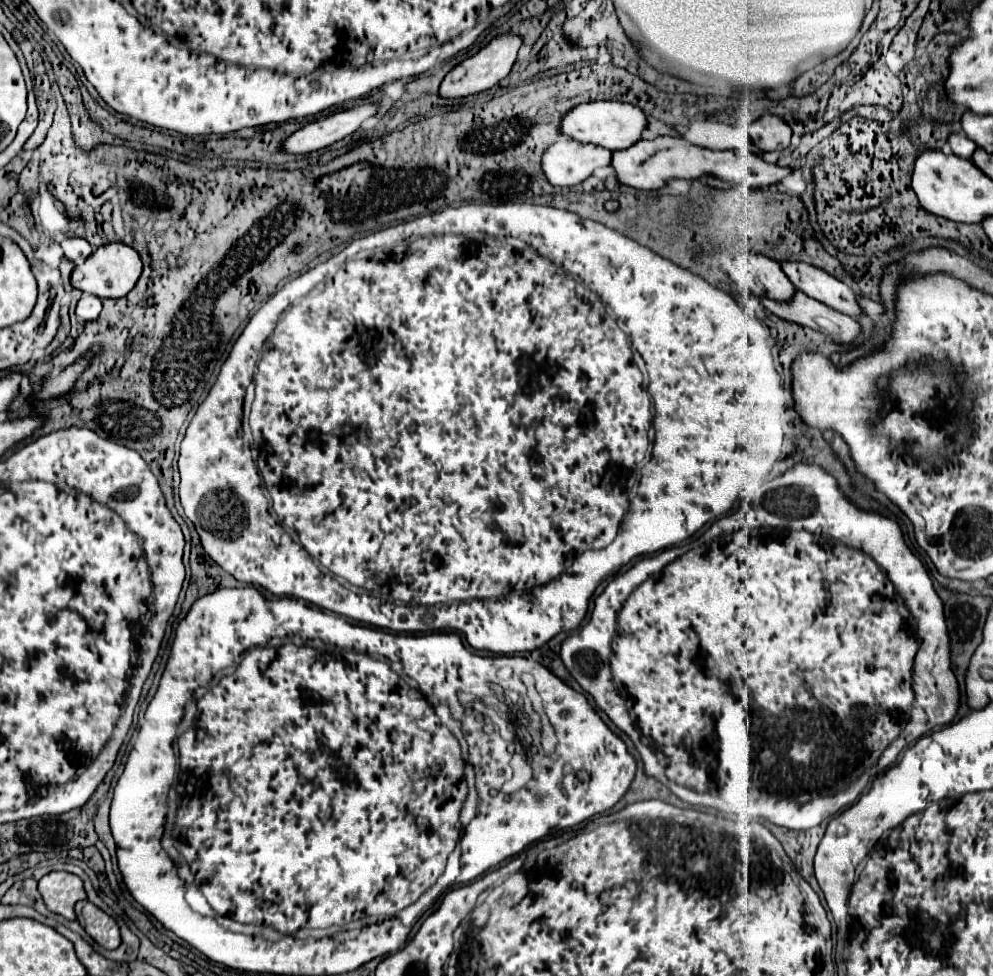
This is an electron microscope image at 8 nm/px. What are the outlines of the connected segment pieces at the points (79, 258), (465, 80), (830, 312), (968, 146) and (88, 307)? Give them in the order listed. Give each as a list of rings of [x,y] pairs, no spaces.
[[[69,237],[61,243],[61,247],[65,251],[65,257],[71,259],[73,263],[83,263],[93,253],[91,245],[83,237]]]
[[[501,33],[495,39],[491,39],[481,51],[477,51],[473,57],[467,57],[463,63],[459,63],[453,71],[447,73],[447,77],[441,83],[441,97],[465,97],[465,95],[473,95],[485,89],[491,89],[493,85],[497,85],[503,77],[509,75],[515,59],[517,59],[517,51],[523,45],[521,35],[513,35],[513,33]]]
[[[801,291],[795,293],[795,303],[791,303],[791,307],[775,307],[775,303],[767,303],[767,299],[763,299],[763,305],[781,319],[825,333],[833,343],[839,345],[851,345],[855,337],[861,335],[861,325],[853,317],[823,305]]]
[[[953,133],[949,137],[949,145],[951,145],[951,149],[953,149],[955,155],[965,157],[965,159],[969,159],[973,155],[973,151],[977,149],[977,145],[967,135],[963,135],[963,133]]]
[[[83,295],[77,303],[77,309],[75,309],[77,317],[81,321],[91,321],[91,319],[97,319],[99,313],[101,313],[101,299],[95,297],[95,295]]]

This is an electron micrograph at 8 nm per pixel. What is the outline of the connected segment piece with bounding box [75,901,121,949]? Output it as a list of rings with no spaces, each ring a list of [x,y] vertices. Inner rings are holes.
[[[79,901],[75,905],[77,921],[81,927],[105,949],[117,949],[121,945],[121,935],[119,927],[113,917],[109,917],[105,911],[95,907],[89,901]]]

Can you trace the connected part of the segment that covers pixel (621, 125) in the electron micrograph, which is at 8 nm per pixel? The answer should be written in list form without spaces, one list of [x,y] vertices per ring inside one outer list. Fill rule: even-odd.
[[[589,101],[575,107],[561,121],[561,133],[579,139],[581,143],[599,143],[601,147],[609,147],[611,151],[635,145],[645,129],[647,129],[647,117],[643,109],[621,101]]]

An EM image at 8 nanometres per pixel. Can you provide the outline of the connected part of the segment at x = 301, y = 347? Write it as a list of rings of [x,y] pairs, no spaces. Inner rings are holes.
[[[470,202],[470,203],[466,203],[466,204],[464,204],[464,205],[462,205],[462,206],[460,206],[460,207],[456,207],[456,208],[455,208],[455,207],[451,207],[451,206],[449,206],[449,207],[446,207],[446,208],[445,208],[445,209],[444,209],[444,210],[442,210],[442,211],[440,211],[440,212],[437,212],[437,213],[434,213],[434,214],[432,214],[432,215],[425,215],[425,216],[422,216],[422,217],[419,217],[419,218],[416,218],[416,219],[414,219],[414,220],[411,220],[411,221],[409,221],[409,222],[406,222],[406,223],[401,223],[401,224],[399,224],[399,225],[397,225],[397,227],[389,227],[389,228],[387,228],[387,229],[383,229],[383,230],[381,230],[381,231],[377,231],[377,232],[375,232],[375,233],[373,233],[373,234],[371,234],[371,235],[369,235],[369,237],[363,237],[363,239],[356,239],[356,240],[354,240],[354,241],[353,241],[353,242],[351,242],[351,243],[350,243],[350,245],[349,245],[349,246],[348,246],[348,247],[346,247],[346,248],[345,248],[345,249],[344,249],[344,250],[343,250],[343,251],[341,251],[341,252],[340,252],[340,253],[338,253],[338,254],[336,254],[336,255],[334,255],[334,256],[333,256],[333,257],[331,257],[331,258],[330,258],[330,259],[329,259],[329,260],[328,260],[328,261],[326,261],[326,262],[325,262],[325,263],[321,263],[321,264],[319,264],[319,265],[317,265],[317,266],[316,266],[316,267],[314,267],[314,268],[313,268],[313,269],[310,269],[310,270],[309,270],[309,271],[307,271],[307,272],[306,272],[306,273],[304,273],[304,274],[303,274],[303,275],[301,275],[301,276],[299,276],[299,277],[298,277],[298,278],[296,278],[296,279],[294,279],[294,280],[292,280],[292,281],[291,281],[291,282],[289,282],[289,283],[288,283],[288,284],[286,284],[286,285],[285,285],[285,286],[284,286],[284,287],[283,287],[283,288],[282,288],[282,289],[281,289],[281,290],[280,290],[280,291],[278,291],[278,292],[277,292],[277,293],[276,293],[276,294],[275,294],[275,297],[271,297],[271,299],[269,299],[269,301],[267,301],[267,303],[265,303],[265,305],[263,305],[263,307],[261,307],[261,309],[259,309],[259,311],[257,311],[257,313],[255,313],[255,315],[253,315],[253,317],[251,317],[251,319],[249,319],[249,323],[247,323],[247,327],[245,327],[245,331],[243,331],[243,333],[241,333],[241,335],[239,335],[239,339],[237,339],[237,341],[235,341],[235,345],[233,345],[233,349],[231,349],[231,353],[229,353],[229,357],[227,357],[227,361],[225,361],[225,363],[223,363],[223,367],[221,367],[221,373],[219,373],[219,377],[217,377],[217,383],[215,383],[215,384],[214,384],[214,385],[213,385],[213,387],[211,387],[211,391],[209,391],[209,395],[207,395],[207,397],[206,397],[206,399],[205,399],[205,401],[203,401],[203,402],[202,402],[202,403],[201,403],[201,404],[200,404],[200,405],[199,405],[199,406],[198,406],[198,409],[197,409],[197,413],[195,413],[195,417],[193,417],[193,419],[191,419],[191,423],[189,423],[189,427],[187,427],[187,431],[185,431],[185,439],[183,439],[183,443],[181,443],[181,451],[179,451],[179,473],[181,473],[181,487],[179,487],[179,495],[181,495],[181,505],[183,505],[183,511],[185,511],[185,515],[187,515],[187,517],[189,517],[189,519],[191,519],[191,521],[193,521],[193,525],[195,525],[195,529],[197,529],[197,533],[199,533],[199,537],[201,537],[201,545],[203,545],[203,549],[205,549],[205,553],[207,553],[207,555],[209,555],[209,557],[211,557],[211,559],[213,559],[213,561],[215,561],[215,563],[217,563],[217,565],[219,565],[219,567],[221,567],[221,569],[223,569],[223,571],[227,571],[227,573],[229,573],[229,575],[233,575],[233,577],[235,577],[235,579],[237,579],[237,581],[241,581],[241,583],[245,583],[245,585],[255,585],[255,587],[261,587],[261,589],[265,589],[265,591],[267,591],[267,593],[271,593],[271,595],[275,595],[275,597],[297,597],[297,599],[305,599],[305,601],[309,601],[309,603],[313,603],[313,605],[317,605],[317,607],[321,607],[321,609],[329,609],[329,611],[333,611],[333,613],[337,613],[337,615],[343,615],[343,617],[346,617],[346,618],[347,618],[347,619],[348,619],[348,620],[350,620],[350,621],[352,621],[352,620],[353,620],[353,621],[355,621],[355,622],[357,622],[357,623],[360,623],[360,624],[362,624],[362,623],[367,623],[367,625],[373,625],[373,627],[379,627],[379,629],[391,629],[391,631],[397,631],[397,633],[427,633],[427,631],[445,631],[445,629],[451,629],[451,631],[459,631],[459,633],[463,633],[463,635],[465,635],[465,637],[467,637],[467,641],[469,641],[469,645],[471,645],[471,647],[473,647],[473,649],[487,649],[487,651],[491,651],[491,653],[499,653],[499,655],[507,655],[507,653],[523,653],[523,651],[533,651],[533,649],[539,649],[539,647],[541,647],[541,645],[545,645],[545,643],[547,643],[547,641],[549,641],[549,639],[553,639],[553,637],[555,637],[555,635],[557,635],[557,633],[563,633],[563,631],[573,631],[573,629],[577,629],[577,627],[579,627],[579,625],[581,625],[581,621],[583,621],[583,619],[585,619],[585,613],[587,613],[587,607],[589,607],[589,599],[591,599],[591,595],[593,595],[593,591],[595,591],[595,587],[597,587],[597,585],[599,585],[599,581],[603,581],[603,579],[607,579],[607,577],[609,577],[609,575],[613,575],[613,573],[617,573],[617,571],[619,571],[619,567],[623,567],[623,565],[627,565],[627,563],[629,563],[629,561],[631,561],[631,559],[635,559],[635,557],[639,557],[639,555],[649,555],[649,553],[655,553],[655,551],[661,551],[661,549],[667,549],[667,547],[673,547],[673,545],[677,545],[677,543],[681,543],[681,541],[683,541],[683,539],[687,539],[687,537],[691,537],[691,535],[693,535],[693,533],[695,533],[695,531],[699,531],[699,529],[701,529],[701,527],[703,527],[703,525],[705,525],[705,523],[707,523],[707,521],[711,521],[711,519],[719,519],[719,517],[721,517],[721,515],[725,515],[725,511],[729,511],[729,509],[731,509],[731,505],[733,505],[733,503],[735,503],[735,499],[737,499],[737,497],[739,497],[739,493],[741,493],[741,491],[743,491],[743,487],[745,487],[745,479],[747,479],[747,475],[749,475],[749,469],[771,469],[771,467],[773,467],[773,465],[775,465],[775,463],[777,463],[777,461],[779,461],[779,459],[781,459],[781,453],[783,453],[783,451],[785,451],[785,449],[787,449],[787,447],[789,447],[789,445],[791,445],[791,447],[793,447],[793,451],[795,451],[795,447],[797,447],[797,445],[795,445],[795,441],[797,441],[797,437],[803,437],[803,443],[805,443],[805,445],[807,445],[807,457],[809,457],[809,459],[813,459],[813,461],[815,461],[815,463],[819,463],[819,465],[823,465],[823,467],[825,467],[825,465],[827,465],[827,461],[829,461],[829,459],[831,459],[831,461],[833,461],[833,459],[835,459],[835,461],[839,461],[839,459],[837,459],[837,457],[835,457],[835,453],[831,453],[831,447],[829,447],[829,443],[827,443],[827,441],[825,441],[825,439],[821,439],[821,437],[823,437],[823,435],[821,435],[821,431],[819,431],[819,429],[813,429],[813,427],[807,427],[807,425],[805,425],[805,423],[803,423],[803,419],[801,419],[801,417],[799,417],[799,415],[797,415],[797,411],[795,411],[795,401],[793,401],[793,393],[791,393],[791,363],[793,363],[793,361],[789,361],[789,363],[787,363],[787,359],[785,359],[785,365],[783,365],[783,367],[785,367],[785,373],[783,373],[783,371],[779,371],[779,369],[781,369],[781,365],[779,365],[779,361],[781,361],[781,359],[771,359],[771,339],[767,339],[767,327],[765,327],[765,325],[763,325],[763,327],[761,327],[761,329],[759,329],[759,319],[757,319],[757,317],[751,317],[751,315],[747,315],[747,313],[745,313],[745,311],[743,311],[743,309],[741,309],[741,307],[739,307],[739,303],[737,303],[737,301],[735,301],[735,299],[733,299],[733,297],[731,297],[731,295],[727,295],[727,293],[723,293],[723,291],[719,291],[719,289],[715,289],[715,287],[713,287],[713,285],[709,285],[709,283],[707,283],[707,281],[705,281],[705,279],[701,279],[701,277],[697,277],[697,275],[693,275],[693,273],[691,273],[691,271],[687,271],[687,269],[681,269],[681,267],[677,267],[677,265],[675,265],[675,263],[671,263],[671,261],[669,261],[669,259],[663,259],[663,257],[659,257],[659,255],[657,255],[657,253],[653,253],[653,251],[651,251],[651,249],[647,249],[647,247],[643,247],[643,245],[639,245],[639,243],[635,243],[635,241],[631,241],[631,239],[627,239],[627,237],[625,237],[625,235],[621,235],[621,233],[617,233],[617,231],[613,231],[613,229],[609,229],[609,227],[605,227],[605,225],[601,225],[601,223],[597,223],[597,221],[591,221],[591,219],[583,219],[583,217],[579,217],[579,215],[577,215],[577,213],[571,213],[571,211],[563,211],[563,209],[555,209],[555,207],[550,207],[550,206],[545,206],[545,205],[535,205],[535,204],[529,204],[529,203],[528,203],[528,202],[519,202],[519,203],[497,203],[497,204],[492,204],[492,203],[487,203],[487,204],[478,204],[478,203],[476,203],[476,202]],[[270,339],[271,339],[271,347],[267,347],[267,351],[264,351],[264,349],[265,349],[265,343],[268,343],[268,342],[269,342],[269,341],[270,341]],[[252,377],[253,377],[253,379],[255,379],[255,403],[253,403],[253,439],[255,439],[255,449],[257,449],[257,461],[255,461],[255,459],[253,459],[253,453],[251,453],[251,447],[245,447],[245,443],[243,443],[243,429],[242,429],[242,422],[241,422],[241,421],[242,421],[242,416],[243,416],[243,395],[245,395],[245,389],[247,389],[247,385],[249,385],[249,383],[251,383],[251,382],[252,382]],[[257,473],[259,473],[259,475],[261,475],[261,477],[263,477],[263,483],[265,483],[265,489],[267,489],[267,491],[269,491],[269,495],[271,495],[271,501],[273,501],[273,511],[275,511],[275,517],[273,517],[273,515],[271,515],[271,511],[269,511],[269,509],[267,509],[267,503],[265,503],[265,495],[257,495]],[[285,527],[287,527],[287,529],[291,529],[291,531],[295,531],[295,535],[297,535],[297,537],[299,537],[299,541],[295,541],[295,539],[293,539],[293,537],[291,537],[291,535],[289,535],[289,533],[287,533],[287,531],[285,531]],[[317,563],[321,563],[321,565],[323,565],[323,567],[327,567],[327,569],[329,569],[329,571],[331,571],[331,573],[337,573],[337,575],[341,575],[341,577],[345,577],[345,579],[347,579],[347,581],[349,581],[349,583],[351,583],[351,585],[353,585],[353,587],[357,587],[357,591],[351,591],[351,589],[347,589],[347,587],[343,587],[343,585],[341,585],[341,583],[339,583],[339,581],[335,581],[335,579],[333,579],[333,577],[331,577],[331,575],[325,575],[325,573],[323,573],[323,571],[321,571],[321,569],[319,569],[319,565],[317,565]]]

